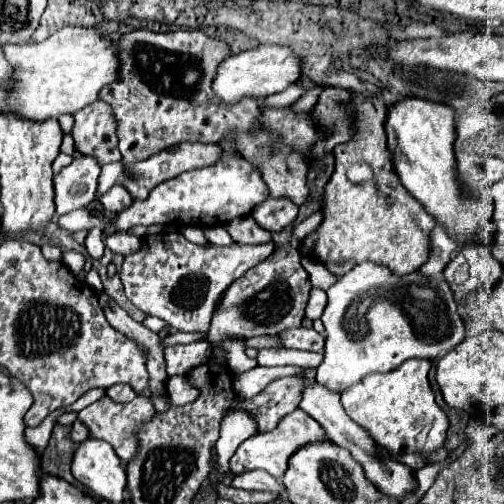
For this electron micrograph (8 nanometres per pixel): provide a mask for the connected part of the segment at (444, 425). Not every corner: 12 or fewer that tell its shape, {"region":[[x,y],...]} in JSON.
{"region":[[429,360],[365,376],[341,392],[347,416],[391,456],[427,462],[449,420]]}

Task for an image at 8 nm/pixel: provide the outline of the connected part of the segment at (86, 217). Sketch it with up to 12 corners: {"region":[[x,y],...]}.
{"region":[[85,208],[59,216],[57,226],[67,232],[105,228]]}

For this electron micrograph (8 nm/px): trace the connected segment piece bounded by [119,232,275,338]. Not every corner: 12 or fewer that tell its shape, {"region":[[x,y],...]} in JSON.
{"region":[[143,236],[127,298],[207,338],[221,292],[275,250]]}

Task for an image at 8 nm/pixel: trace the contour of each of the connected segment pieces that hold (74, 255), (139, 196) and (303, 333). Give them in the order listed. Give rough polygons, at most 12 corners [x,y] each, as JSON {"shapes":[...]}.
{"shapes":[[[75,250],[63,254],[73,274],[83,272],[83,254]],[[219,144],[177,146],[131,166],[123,186],[145,200],[157,184],[185,170],[213,166]],[[313,328],[281,332],[285,348],[323,352],[325,338]]]}

